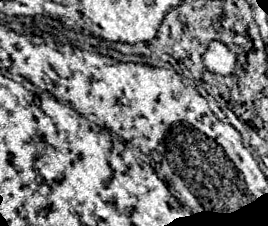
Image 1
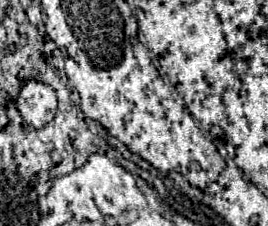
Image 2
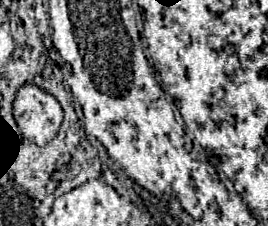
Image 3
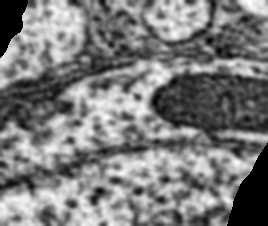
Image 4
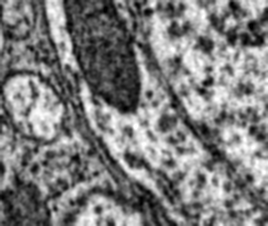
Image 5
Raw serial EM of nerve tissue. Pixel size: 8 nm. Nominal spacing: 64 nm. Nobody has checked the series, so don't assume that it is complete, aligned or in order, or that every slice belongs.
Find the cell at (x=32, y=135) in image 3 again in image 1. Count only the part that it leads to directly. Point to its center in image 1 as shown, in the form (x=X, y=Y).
(x=219, y=59)

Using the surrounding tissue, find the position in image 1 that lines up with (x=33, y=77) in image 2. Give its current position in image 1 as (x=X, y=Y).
(x=233, y=83)

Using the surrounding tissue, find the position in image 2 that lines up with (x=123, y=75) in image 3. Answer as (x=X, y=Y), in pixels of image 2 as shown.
(x=118, y=58)

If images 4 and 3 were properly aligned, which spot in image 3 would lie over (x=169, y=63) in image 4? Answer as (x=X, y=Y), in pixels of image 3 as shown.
(x=83, y=104)

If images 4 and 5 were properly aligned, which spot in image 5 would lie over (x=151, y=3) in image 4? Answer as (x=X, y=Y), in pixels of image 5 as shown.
(x=34, y=137)

